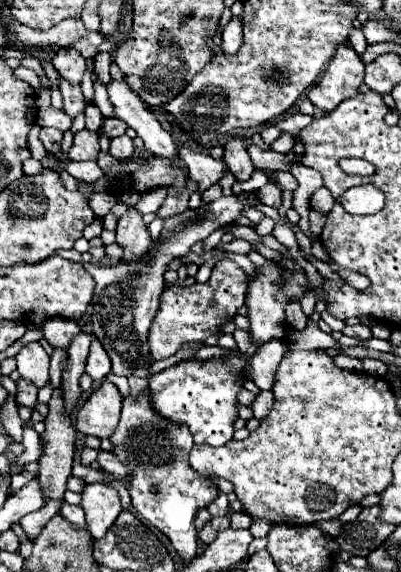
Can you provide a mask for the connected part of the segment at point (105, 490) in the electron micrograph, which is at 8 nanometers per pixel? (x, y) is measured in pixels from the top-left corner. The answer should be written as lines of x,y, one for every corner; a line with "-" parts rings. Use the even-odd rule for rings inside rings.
101,483
87,485
87,491
83,491
81,507
85,511
87,529
95,539
105,537
107,529
113,525
113,521
121,513
121,503
119,503
117,491
109,485
101,485

